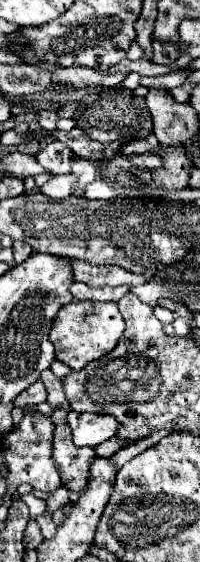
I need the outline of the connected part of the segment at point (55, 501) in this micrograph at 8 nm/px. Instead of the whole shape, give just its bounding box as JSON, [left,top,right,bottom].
[46,486,70,515]

